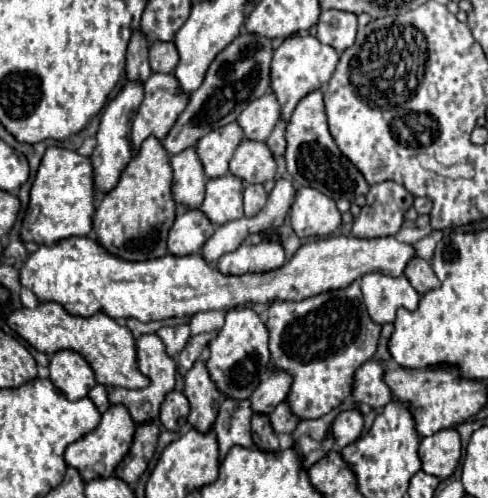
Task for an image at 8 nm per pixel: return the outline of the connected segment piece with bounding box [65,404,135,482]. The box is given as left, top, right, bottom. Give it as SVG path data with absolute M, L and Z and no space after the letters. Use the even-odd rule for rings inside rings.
M113 404L103 414L103 418L95 430L91 430L89 434L85 434L81 440L73 442L67 448L65 460L69 466L79 470L79 474L83 476L85 482L93 480L95 476L111 476L111 472L115 472L115 466L129 452L131 442L133 442L133 434L135 434L135 422L131 420L129 410L123 404Z

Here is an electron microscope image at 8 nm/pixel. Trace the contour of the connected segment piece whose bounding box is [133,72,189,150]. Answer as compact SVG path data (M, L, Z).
M153 72L145 82L145 100L133 118L133 150L137 150L147 136L157 136L159 140L167 136L187 106L187 100L189 94L181 90L173 74Z

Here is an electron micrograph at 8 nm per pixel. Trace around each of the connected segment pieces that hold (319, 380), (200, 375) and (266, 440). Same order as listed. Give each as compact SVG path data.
M355 280L349 288L325 292L299 302L277 300L269 308L269 348L273 368L291 368L295 376L287 400L301 418L319 418L337 408L353 390L355 372L373 358L381 324L373 322L361 302L361 286Z
M195 362L193 368L185 374L185 390L191 404L189 424L201 432L207 432L215 422L215 412L219 408L219 390L211 380L205 362Z
M253 414L251 436L253 436L253 444L257 444L261 450L267 450L267 452L279 450L279 440L277 440L277 434L275 434L267 414Z

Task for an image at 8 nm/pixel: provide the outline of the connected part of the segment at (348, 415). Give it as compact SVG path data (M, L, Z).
M343 410L333 422L333 436L339 448L355 442L363 430L363 416L359 410Z

